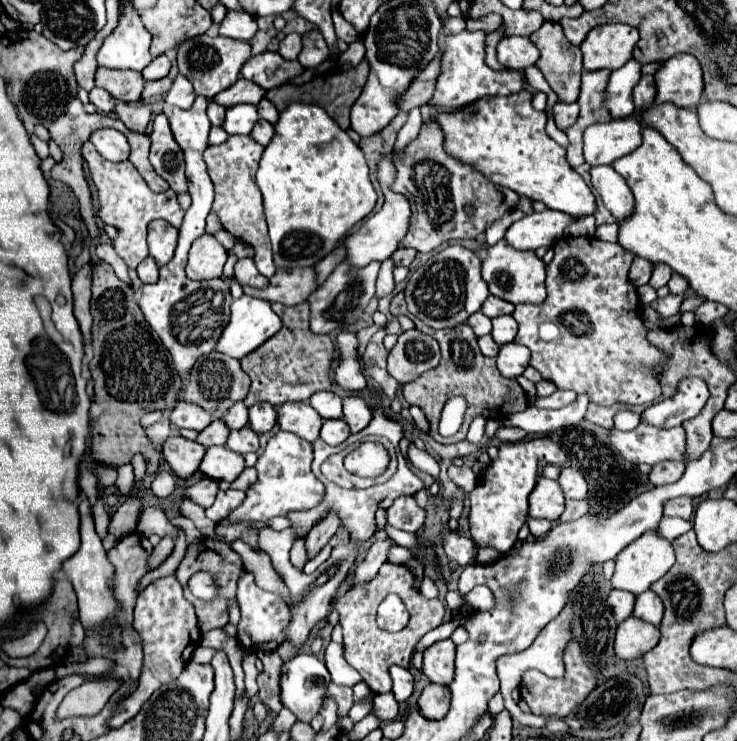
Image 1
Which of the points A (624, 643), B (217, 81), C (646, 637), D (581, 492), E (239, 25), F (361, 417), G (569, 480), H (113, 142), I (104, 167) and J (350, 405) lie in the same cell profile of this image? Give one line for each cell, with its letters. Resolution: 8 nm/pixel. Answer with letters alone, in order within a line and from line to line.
A C
B
D G
E
F J
H
I

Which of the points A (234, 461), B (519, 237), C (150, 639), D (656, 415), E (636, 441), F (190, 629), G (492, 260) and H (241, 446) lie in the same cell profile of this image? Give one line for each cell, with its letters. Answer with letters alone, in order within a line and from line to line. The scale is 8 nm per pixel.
A
B
C F
D
E
G
H

